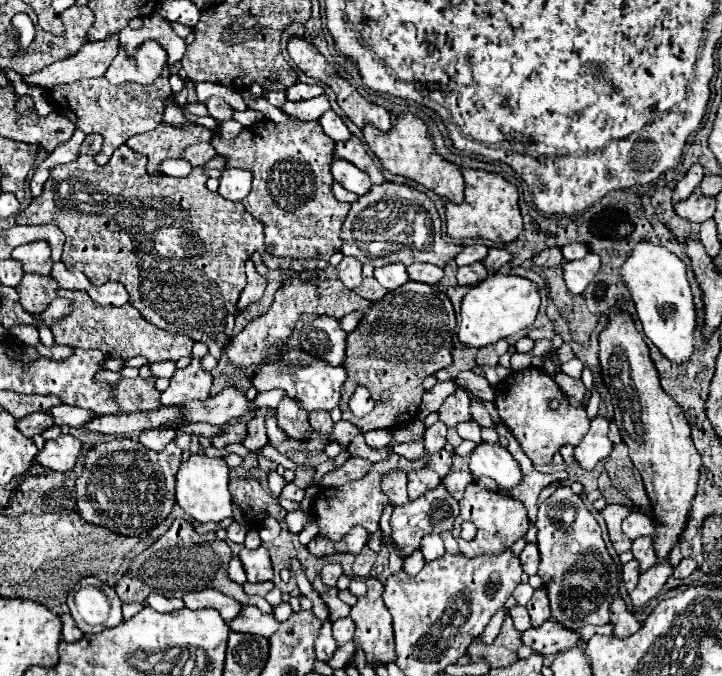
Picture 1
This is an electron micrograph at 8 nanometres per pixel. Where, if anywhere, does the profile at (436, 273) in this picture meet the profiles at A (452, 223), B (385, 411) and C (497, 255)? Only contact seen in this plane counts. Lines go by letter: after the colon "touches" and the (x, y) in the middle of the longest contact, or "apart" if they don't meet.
A: apart
B: touches (424, 283)
C: apart

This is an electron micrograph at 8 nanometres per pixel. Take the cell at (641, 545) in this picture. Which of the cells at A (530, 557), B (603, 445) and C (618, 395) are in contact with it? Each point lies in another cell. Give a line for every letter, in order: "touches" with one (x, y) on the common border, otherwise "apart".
A: apart
B: apart
C: touches (655, 547)

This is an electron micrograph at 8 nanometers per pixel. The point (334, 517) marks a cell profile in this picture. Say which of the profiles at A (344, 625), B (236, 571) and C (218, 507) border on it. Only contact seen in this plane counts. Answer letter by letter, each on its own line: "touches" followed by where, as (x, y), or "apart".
A: apart
B: apart
C: apart

